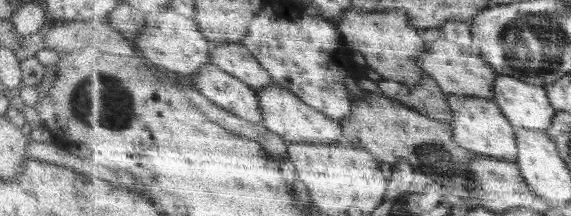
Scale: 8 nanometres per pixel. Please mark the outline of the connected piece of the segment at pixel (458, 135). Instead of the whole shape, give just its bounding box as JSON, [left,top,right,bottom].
[447,94,520,161]

